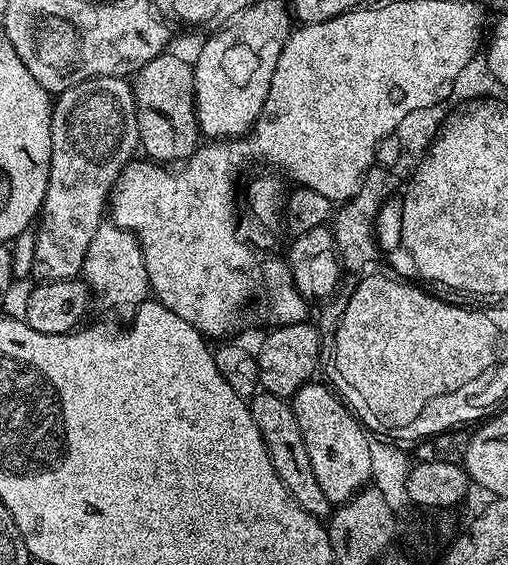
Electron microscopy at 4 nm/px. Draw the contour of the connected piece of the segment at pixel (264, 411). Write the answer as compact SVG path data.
M258 392L258 395L248 402L252 420L256 420L256 428L260 428L260 436L268 448L268 456L276 468L276 476L280 476L280 484L288 488L292 500L304 508L313 518L319 520L329 519L332 513L332 504L312 472L312 460L308 460L308 444L304 444L304 435L300 432L300 424L294 415L294 407L287 399Z

